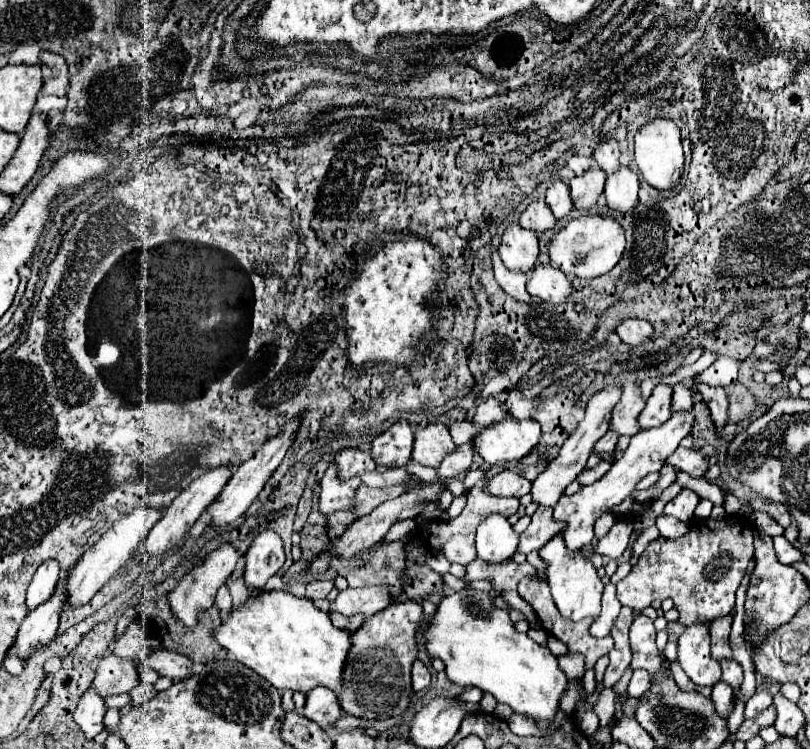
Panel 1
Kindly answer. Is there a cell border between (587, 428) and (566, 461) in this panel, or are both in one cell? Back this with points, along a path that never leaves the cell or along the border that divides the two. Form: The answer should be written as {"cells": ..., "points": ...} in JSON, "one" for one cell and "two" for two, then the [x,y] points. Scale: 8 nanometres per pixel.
{"cells":"one","points":[[587,438],[571,458]]}

